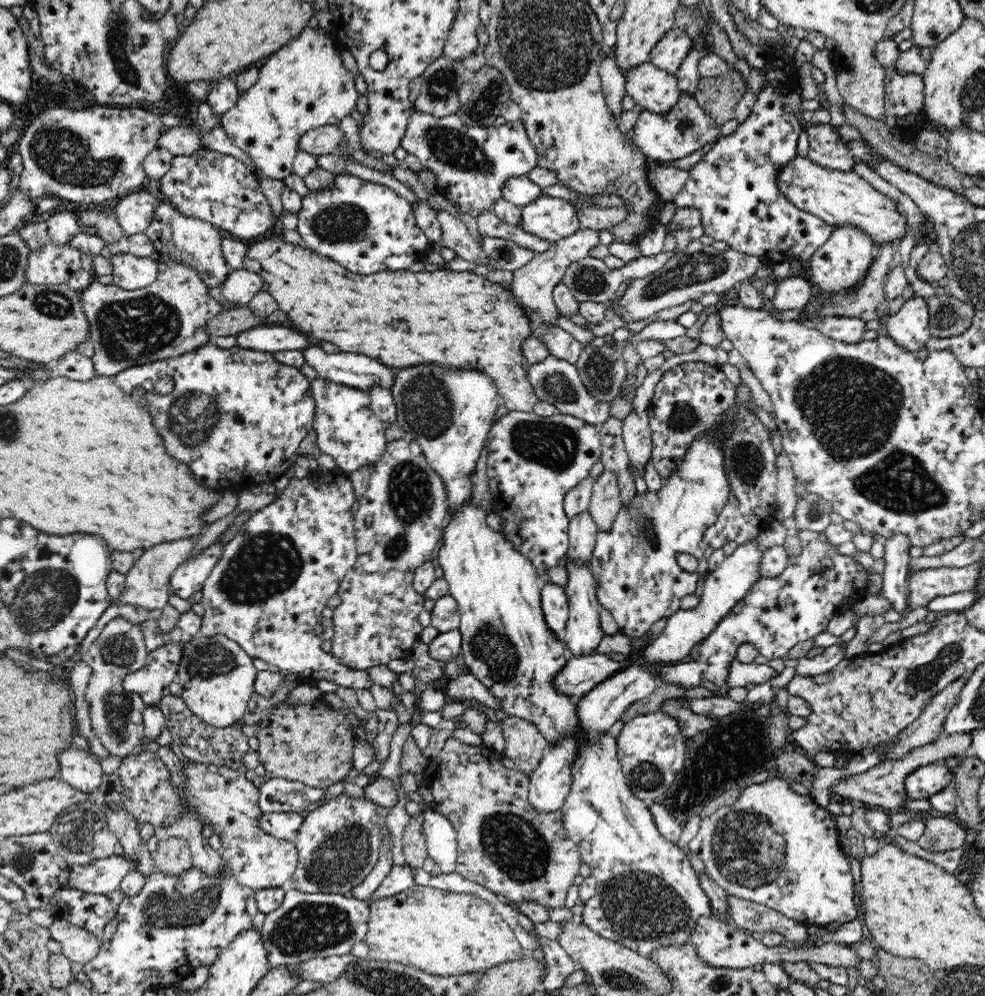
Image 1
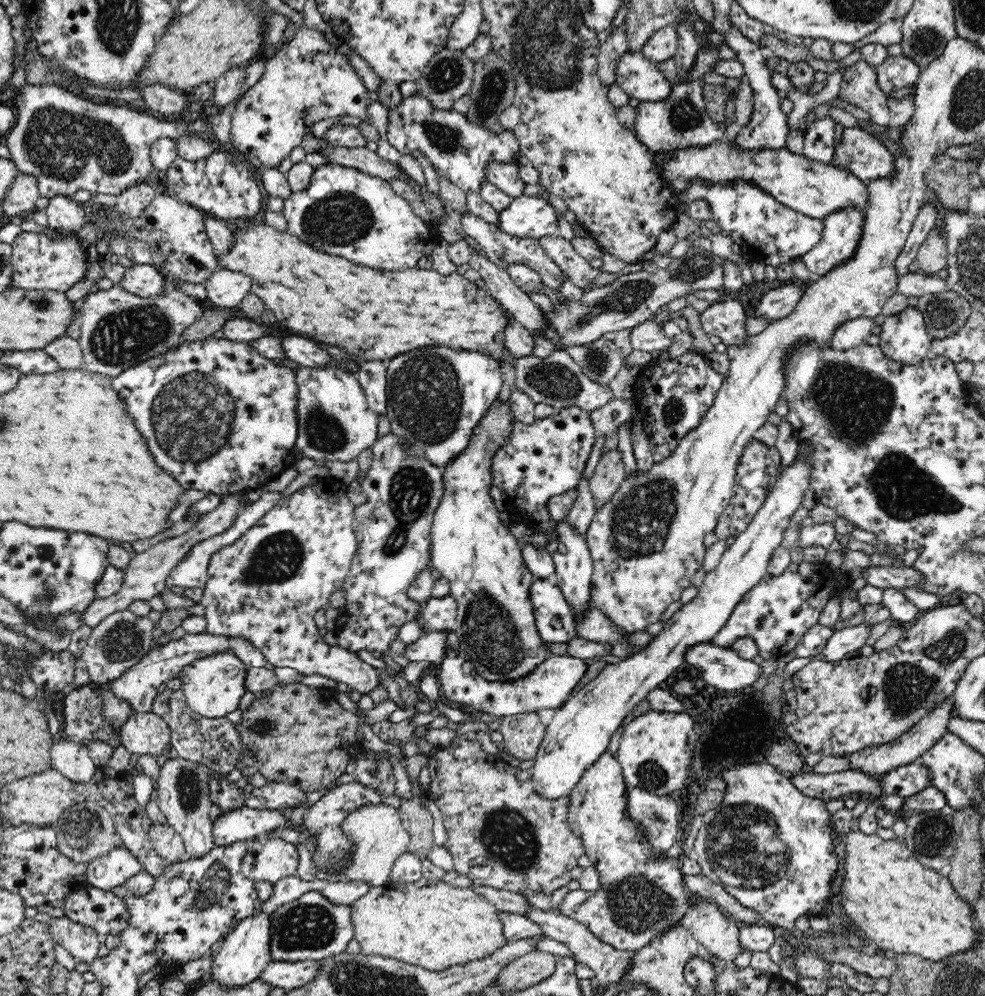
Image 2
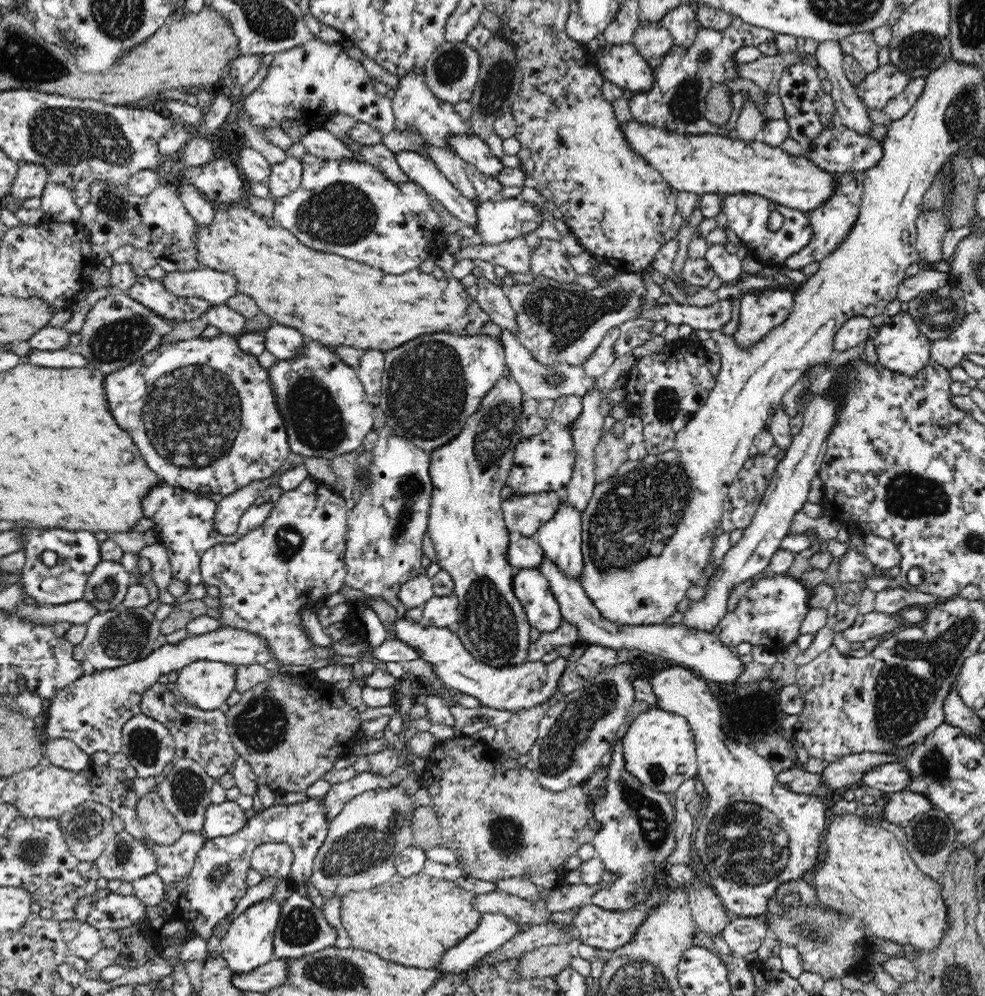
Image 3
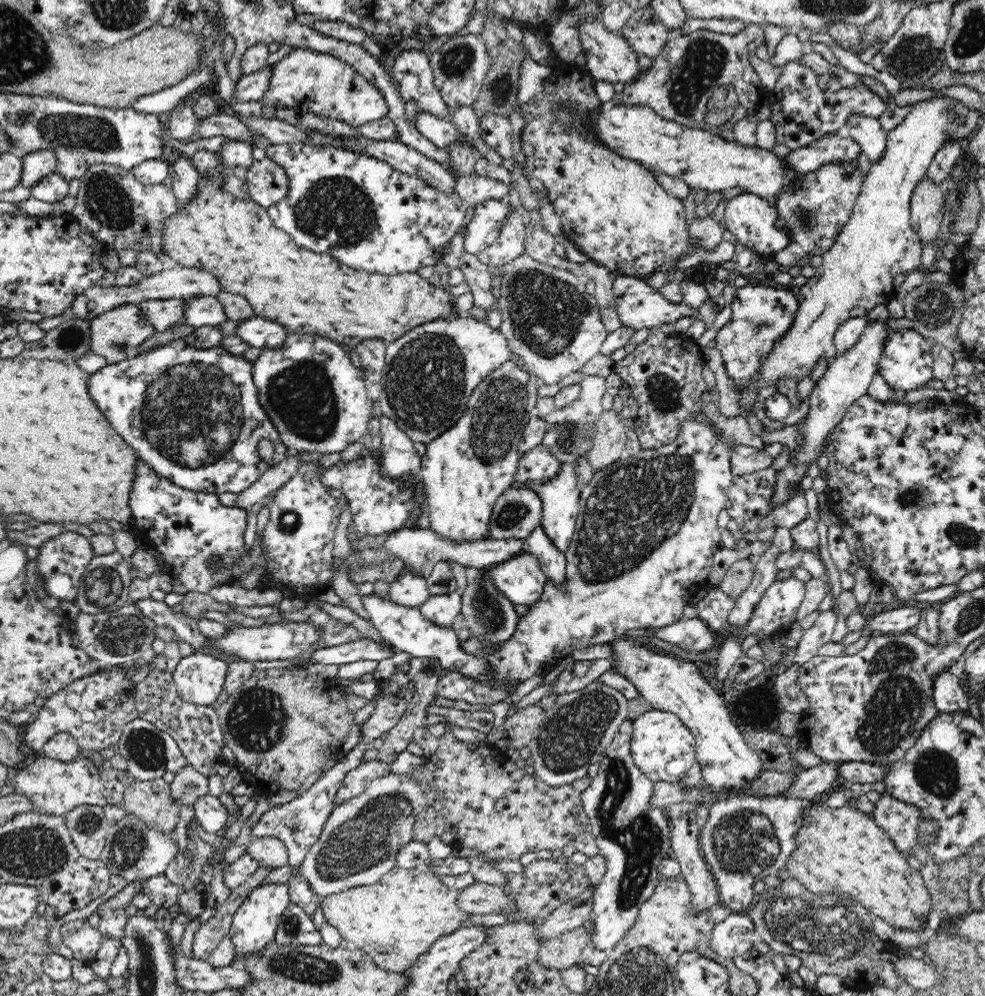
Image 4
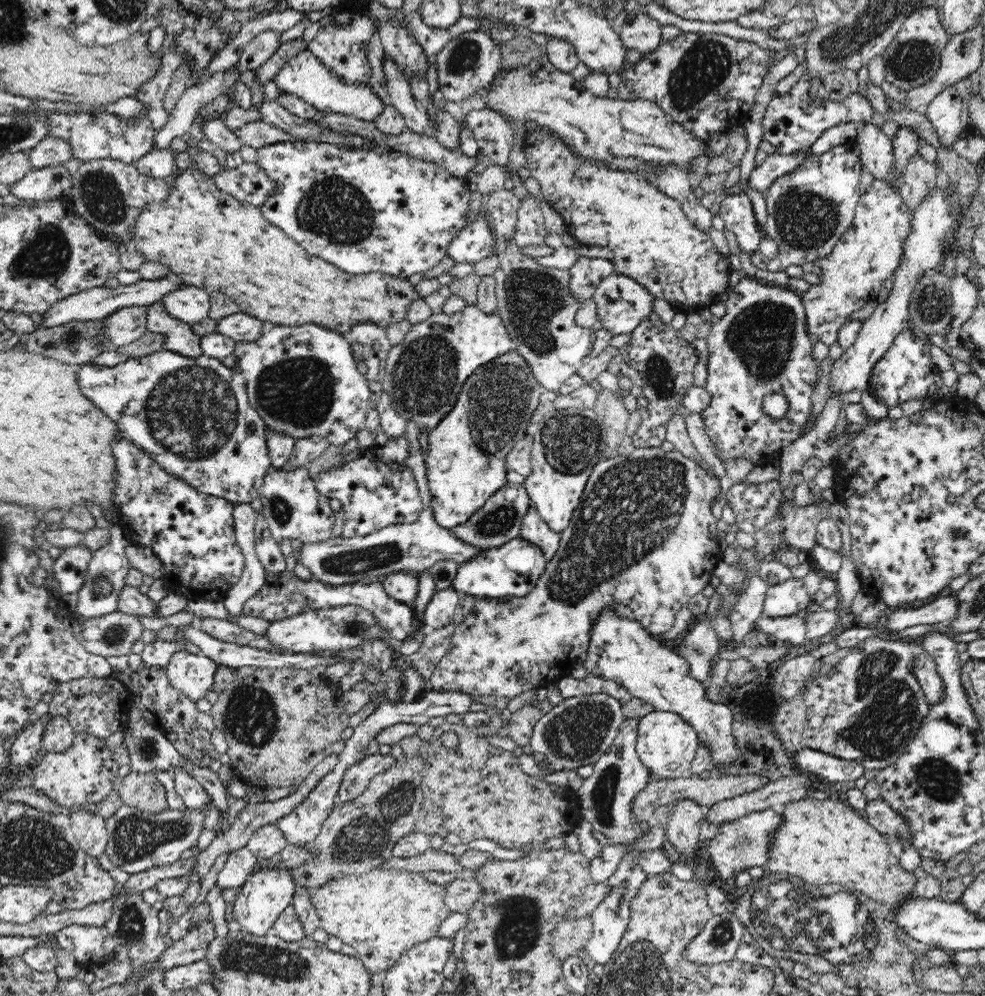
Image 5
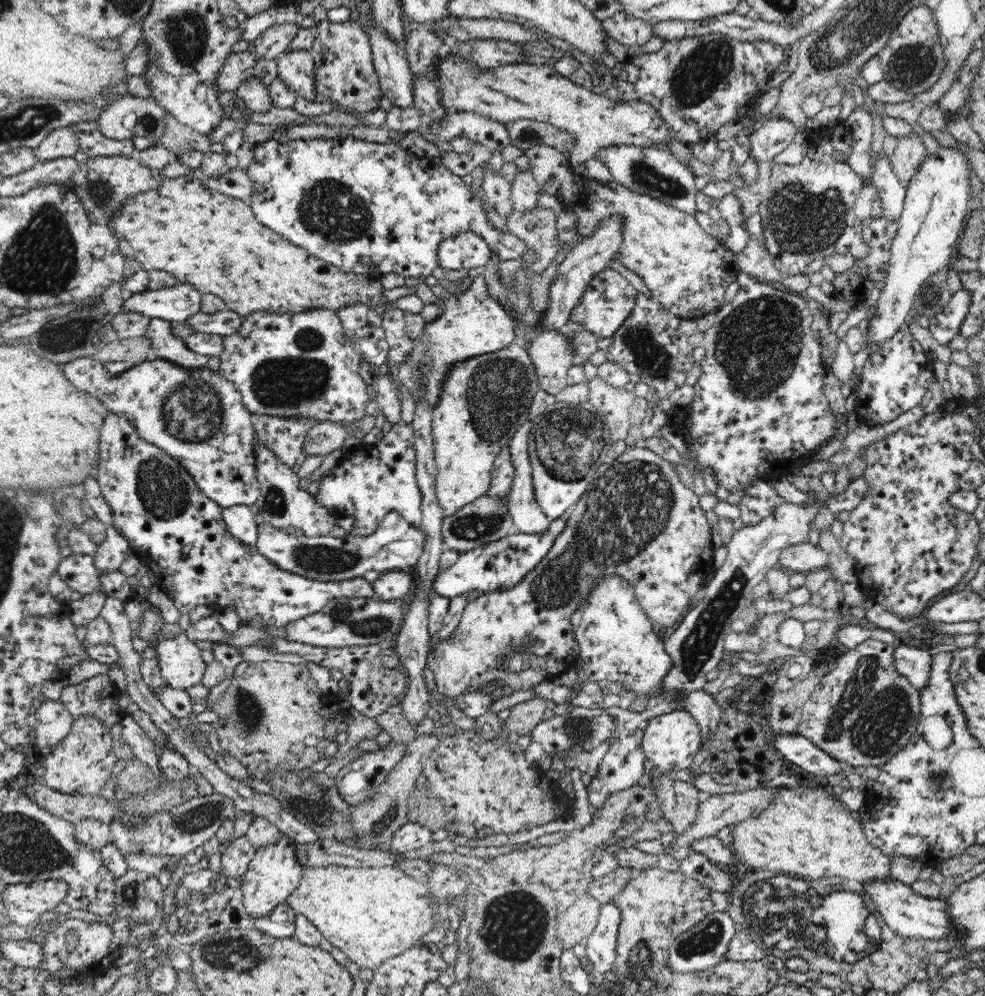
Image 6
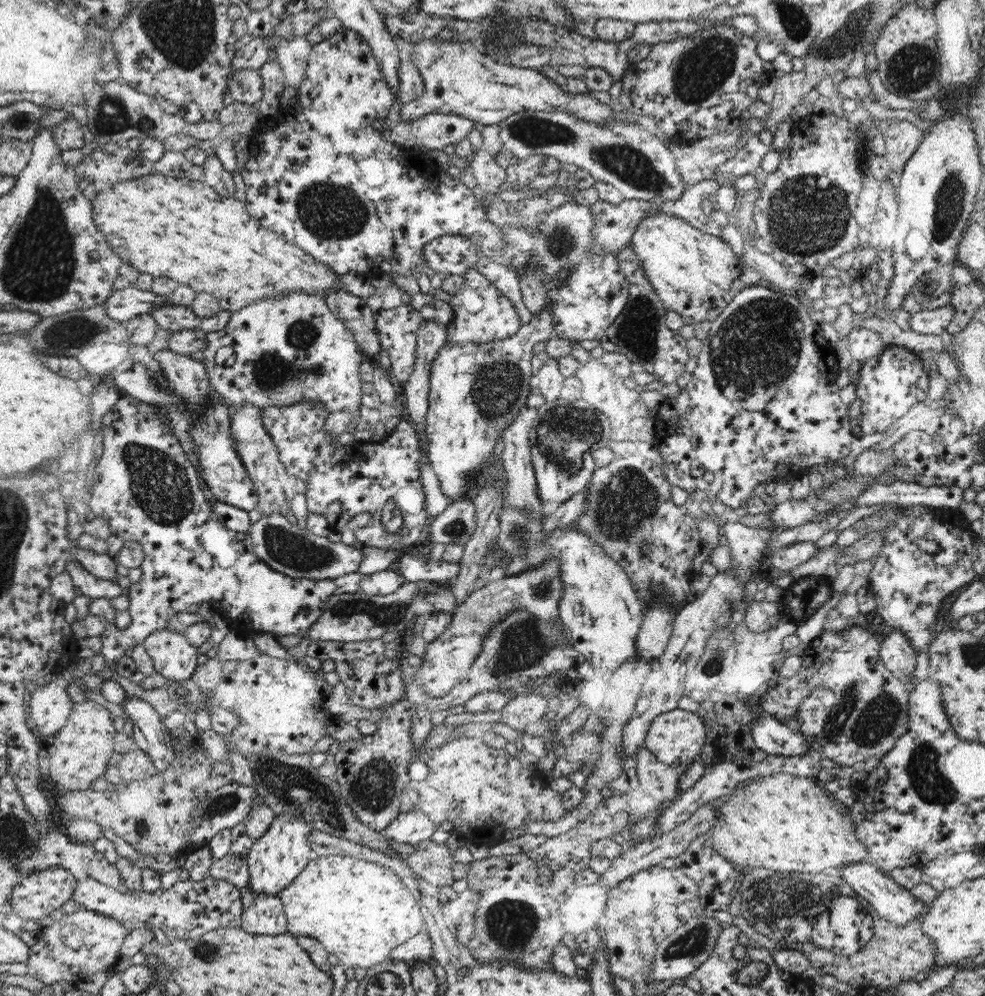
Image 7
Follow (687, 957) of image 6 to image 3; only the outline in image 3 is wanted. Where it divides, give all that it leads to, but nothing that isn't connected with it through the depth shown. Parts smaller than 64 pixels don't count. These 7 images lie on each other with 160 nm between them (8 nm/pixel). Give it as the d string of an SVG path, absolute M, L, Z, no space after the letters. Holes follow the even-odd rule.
M738 917L724 926L721 932L732 955L745 957L758 950L766 934L764 917Z

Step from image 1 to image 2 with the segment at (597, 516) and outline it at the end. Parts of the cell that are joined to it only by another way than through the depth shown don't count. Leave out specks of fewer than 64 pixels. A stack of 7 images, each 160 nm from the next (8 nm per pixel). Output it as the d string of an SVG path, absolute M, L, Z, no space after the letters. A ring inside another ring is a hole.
M617 448L606 450L589 478L589 485L597 508L602 508L618 491L622 480L626 477L622 454Z

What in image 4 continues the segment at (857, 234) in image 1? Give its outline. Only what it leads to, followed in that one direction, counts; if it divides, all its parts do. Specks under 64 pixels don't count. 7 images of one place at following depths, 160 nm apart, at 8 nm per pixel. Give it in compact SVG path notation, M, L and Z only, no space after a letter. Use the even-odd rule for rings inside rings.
M856 160L828 162L806 172L786 184L775 198L780 232L787 232L790 243L775 254L776 262L784 266L808 265L813 256L823 256L831 250L842 228L849 222L865 177Z

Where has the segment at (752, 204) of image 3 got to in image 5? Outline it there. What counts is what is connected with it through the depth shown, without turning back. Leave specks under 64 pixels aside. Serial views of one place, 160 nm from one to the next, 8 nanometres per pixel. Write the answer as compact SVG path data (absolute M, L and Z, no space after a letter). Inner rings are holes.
M746 193L723 194L719 199L721 202L719 215L724 220L726 230L734 232L738 245L744 253L754 253L760 240L767 233L762 232L758 227L748 195Z

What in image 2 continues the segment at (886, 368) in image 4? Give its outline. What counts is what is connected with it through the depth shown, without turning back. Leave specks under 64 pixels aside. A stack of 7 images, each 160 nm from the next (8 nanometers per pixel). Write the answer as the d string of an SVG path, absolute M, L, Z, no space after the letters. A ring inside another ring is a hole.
M916 307L887 316L881 324L879 348L887 358L899 364L918 365L931 355L932 338L924 326L924 317Z

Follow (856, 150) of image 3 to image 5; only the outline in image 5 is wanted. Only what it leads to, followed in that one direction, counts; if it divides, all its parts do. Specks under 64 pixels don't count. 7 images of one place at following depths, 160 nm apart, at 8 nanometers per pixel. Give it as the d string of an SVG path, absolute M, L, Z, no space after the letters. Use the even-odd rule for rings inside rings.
M802 150L797 153L778 154L773 153L767 155L765 160L751 172L746 182L737 182L735 185L724 188L723 194L735 195L746 193L751 188L764 194L767 188L772 186L772 182L788 172L792 172L794 168L798 168L798 164L811 153L809 150Z

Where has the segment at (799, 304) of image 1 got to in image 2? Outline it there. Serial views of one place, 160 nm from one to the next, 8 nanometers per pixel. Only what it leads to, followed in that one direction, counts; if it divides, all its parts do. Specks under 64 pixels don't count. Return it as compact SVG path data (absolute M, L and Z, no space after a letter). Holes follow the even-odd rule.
M788 282L785 286L761 295L759 303L754 307L754 315L759 319L766 319L768 324L780 320L795 309L803 294L803 284Z

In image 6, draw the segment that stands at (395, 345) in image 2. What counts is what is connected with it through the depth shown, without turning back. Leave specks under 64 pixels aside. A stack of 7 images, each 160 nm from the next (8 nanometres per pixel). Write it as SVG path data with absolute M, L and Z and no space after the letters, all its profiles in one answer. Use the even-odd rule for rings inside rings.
M177 169L175 171L166 172L166 179L163 180L158 188L148 190L148 192L140 192L140 194L134 194L134 196L126 198L126 200L122 202L122 209L118 213L113 214L113 218L107 221L106 226L112 231L112 235L118 244L121 254L124 255L130 263L138 262L140 268L148 272L148 274L152 272L152 270L166 272L174 277L177 283L190 284L195 290L198 290L202 294L214 294L226 303L226 308L228 310L234 311L241 316L250 314L250 312L256 310L277 312L278 314L284 314L284 312L298 314L298 312L304 312L304 310L310 310L310 308L329 308L330 310L336 311L340 306L352 304L354 302L367 304L379 311L392 307L390 303L385 302L385 291L382 288L381 280L378 276L374 276L373 274L347 274L341 272L339 268L336 268L333 264L311 256L304 248L291 244L288 240L281 238L276 232L269 230L266 226L258 222L248 201L240 198L232 198L217 190L209 189L205 185L203 177L198 173L188 170Z

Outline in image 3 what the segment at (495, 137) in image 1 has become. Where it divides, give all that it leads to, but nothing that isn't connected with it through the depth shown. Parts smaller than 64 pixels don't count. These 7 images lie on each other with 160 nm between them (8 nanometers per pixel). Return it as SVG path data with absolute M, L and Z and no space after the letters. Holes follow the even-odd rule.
M424 69L421 72L406 72L399 77L396 90L392 90L391 105L395 114L395 128L410 133L415 128L422 134L425 143L448 149L446 138L454 134L473 134L471 123L454 111L454 105L440 100L427 85Z

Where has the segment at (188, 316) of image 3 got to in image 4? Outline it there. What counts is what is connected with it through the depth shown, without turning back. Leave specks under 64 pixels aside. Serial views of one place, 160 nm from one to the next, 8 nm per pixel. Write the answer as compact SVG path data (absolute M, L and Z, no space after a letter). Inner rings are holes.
M168 299L168 300L147 300L141 302L138 306L141 309L143 316L154 327L155 331L164 332L172 327L185 323L184 315L184 299Z

